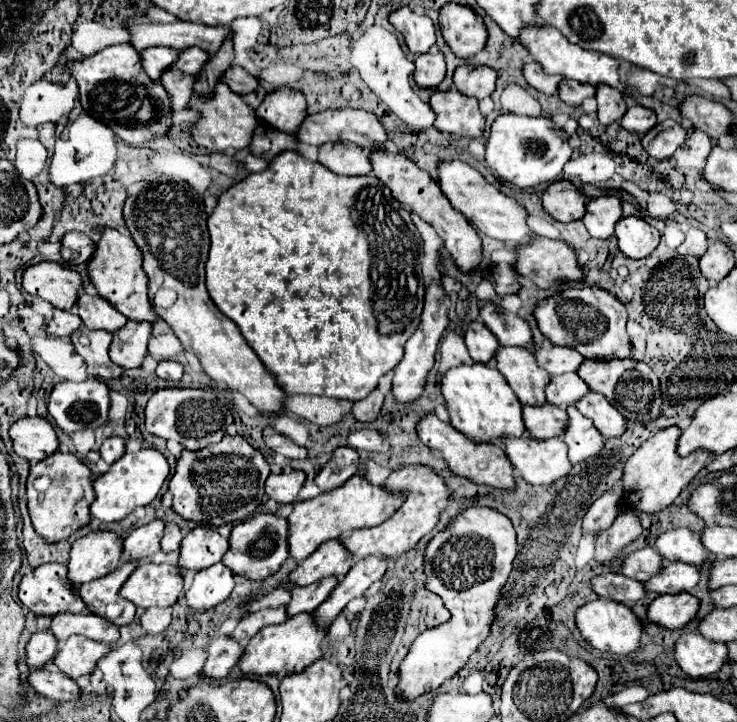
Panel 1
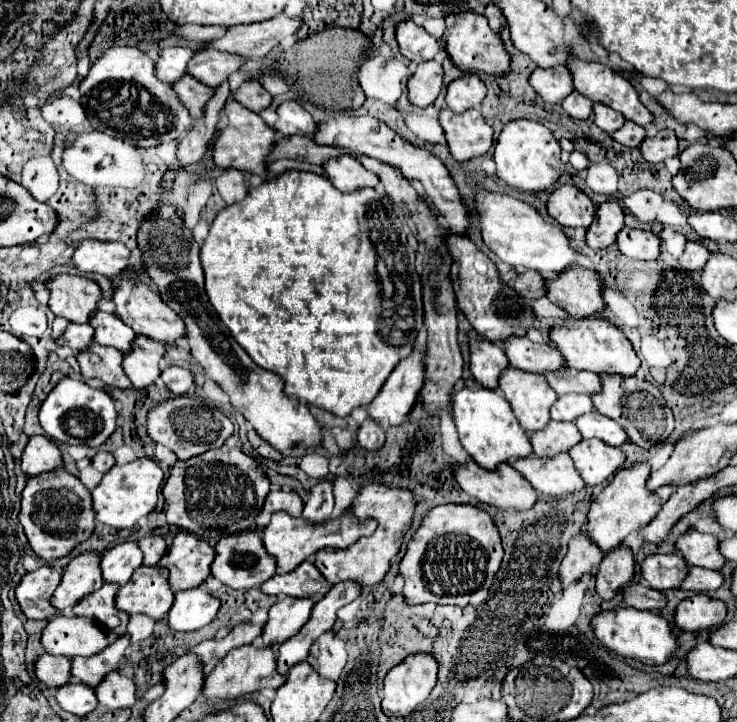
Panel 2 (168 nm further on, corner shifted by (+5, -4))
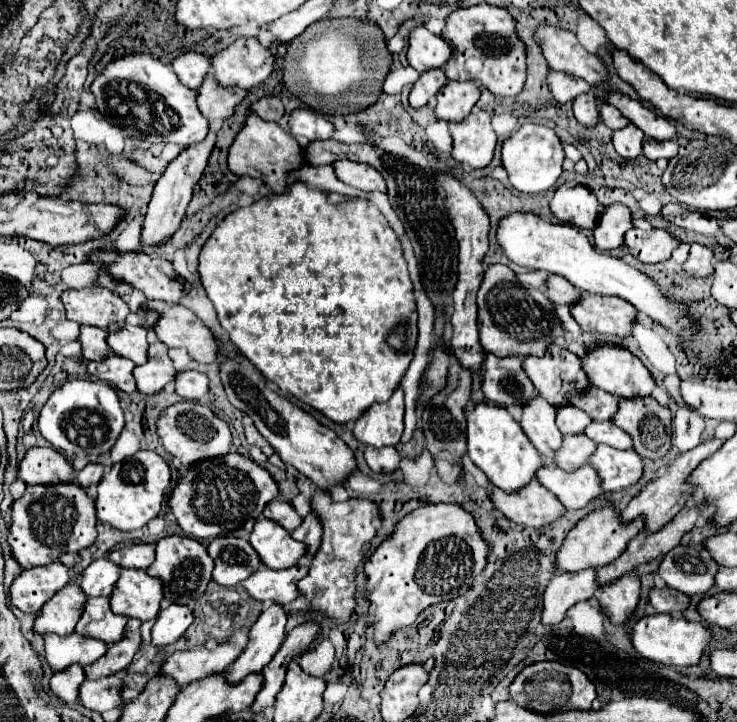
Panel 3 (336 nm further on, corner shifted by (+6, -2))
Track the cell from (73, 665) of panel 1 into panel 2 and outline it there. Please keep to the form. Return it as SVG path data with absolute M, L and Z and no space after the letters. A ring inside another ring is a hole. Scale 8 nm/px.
M121 635L115 643L105 647L99 655L73 659L73 665L71 665L73 677L85 685L97 687L107 673L119 669L119 663L125 657L127 645L129 645L129 635Z

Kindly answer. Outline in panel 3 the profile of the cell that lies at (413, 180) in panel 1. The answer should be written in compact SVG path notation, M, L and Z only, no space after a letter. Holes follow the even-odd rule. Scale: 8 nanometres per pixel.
M492 265L484 273L484 283L478 291L478 329L484 351L498 357L544 355L546 347L564 335L554 315L554 305L544 293L532 293L520 287L514 271L506 265Z

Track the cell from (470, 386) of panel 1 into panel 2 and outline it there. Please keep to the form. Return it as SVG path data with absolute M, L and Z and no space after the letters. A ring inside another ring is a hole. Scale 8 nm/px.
M457 389L453 395L453 419L461 445L473 457L473 461L487 471L495 471L501 463L513 463L533 453L529 435L519 431L519 423L515 423L515 415L511 415L511 405L507 399L503 399L499 389Z

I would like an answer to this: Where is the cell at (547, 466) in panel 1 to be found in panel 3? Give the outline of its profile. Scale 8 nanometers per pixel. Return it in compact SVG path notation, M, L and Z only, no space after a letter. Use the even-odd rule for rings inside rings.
M542 465L536 479L540 485L546 485L546 489L550 489L550 493L554 493L562 505L566 505L566 509L582 509L588 501L602 495L600 479L590 465L576 471L564 471L556 465Z

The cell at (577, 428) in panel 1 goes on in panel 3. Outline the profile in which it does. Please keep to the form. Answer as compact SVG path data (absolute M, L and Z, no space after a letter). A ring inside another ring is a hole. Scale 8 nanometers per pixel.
M598 445L588 463L596 469L604 491L626 489L642 475L642 459L638 453L612 449L608 445Z

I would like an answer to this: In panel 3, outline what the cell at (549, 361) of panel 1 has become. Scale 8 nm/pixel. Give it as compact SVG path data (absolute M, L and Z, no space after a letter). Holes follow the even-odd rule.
M590 387L590 393L582 393L582 397L574 397L574 405L584 409L594 421L606 421L616 413L618 397L598 387Z

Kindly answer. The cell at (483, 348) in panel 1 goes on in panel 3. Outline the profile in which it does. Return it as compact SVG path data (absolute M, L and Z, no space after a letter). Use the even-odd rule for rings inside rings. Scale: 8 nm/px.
M488 353L482 373L482 391L490 403L500 407L524 405L534 397L534 387L522 371L520 357L494 357Z

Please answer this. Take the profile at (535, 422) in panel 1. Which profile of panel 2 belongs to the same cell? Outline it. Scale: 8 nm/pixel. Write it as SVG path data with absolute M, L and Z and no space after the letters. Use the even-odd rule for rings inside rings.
M551 421L547 425L547 431L537 431L535 435L531 435L533 453L537 457L555 457L559 453L567 453L581 441L583 437L573 423Z

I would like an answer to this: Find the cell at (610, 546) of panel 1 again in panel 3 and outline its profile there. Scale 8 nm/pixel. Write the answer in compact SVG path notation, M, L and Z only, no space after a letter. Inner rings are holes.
M626 573L626 577L618 577L618 581L600 587L598 603L612 623L624 623L638 603L638 593L640 581L636 573Z

